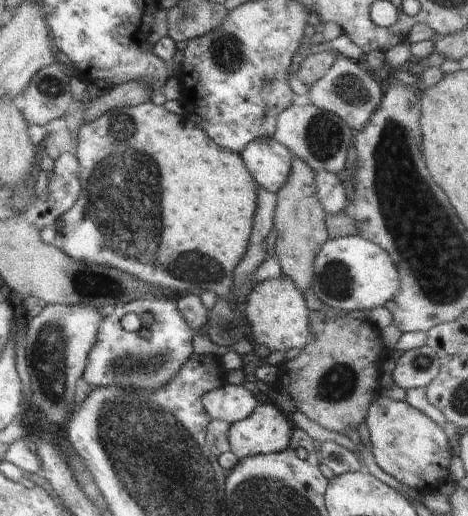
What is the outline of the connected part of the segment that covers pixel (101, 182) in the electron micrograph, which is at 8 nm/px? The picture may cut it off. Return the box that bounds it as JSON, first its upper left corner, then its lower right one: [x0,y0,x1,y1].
[55,99,257,298]

